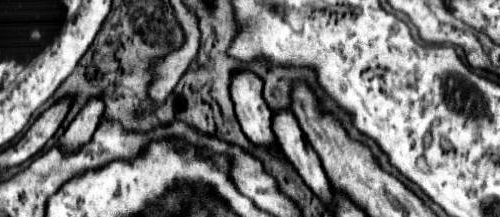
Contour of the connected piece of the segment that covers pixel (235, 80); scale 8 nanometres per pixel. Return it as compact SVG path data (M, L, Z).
M234 72L230 78L230 96L236 106L236 116L242 132L262 146L274 146L272 110L262 96L262 78L254 72Z

